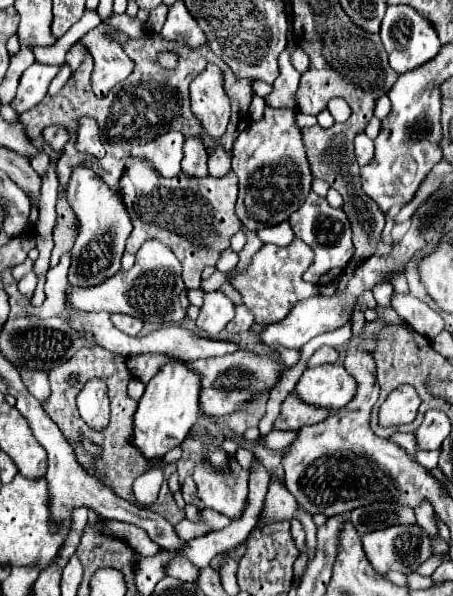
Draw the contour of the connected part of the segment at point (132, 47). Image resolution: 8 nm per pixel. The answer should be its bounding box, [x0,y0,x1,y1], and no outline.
[18,32,226,186]

